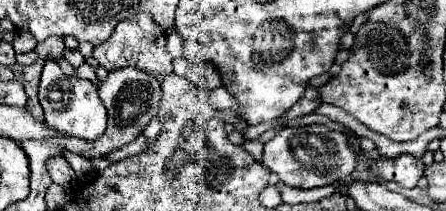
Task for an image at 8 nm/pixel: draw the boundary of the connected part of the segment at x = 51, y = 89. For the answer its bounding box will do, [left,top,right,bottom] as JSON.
[40,61,106,141]

